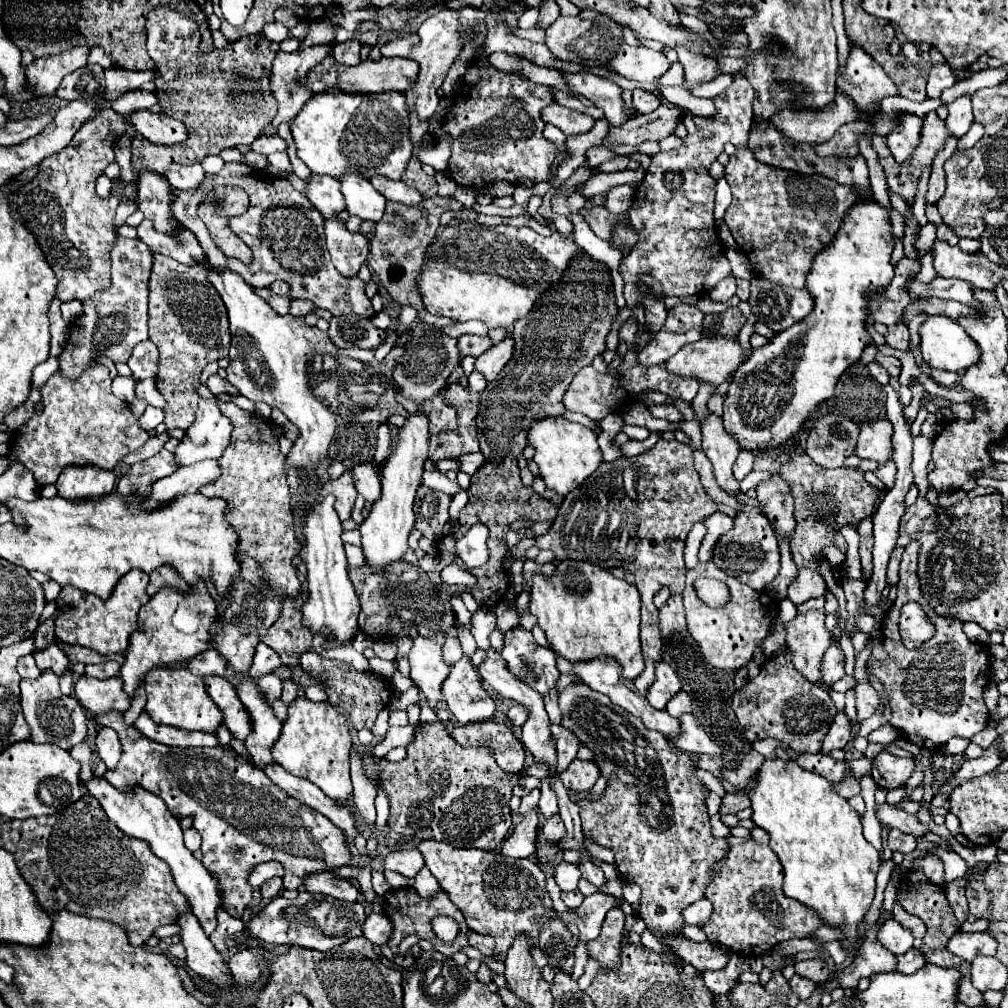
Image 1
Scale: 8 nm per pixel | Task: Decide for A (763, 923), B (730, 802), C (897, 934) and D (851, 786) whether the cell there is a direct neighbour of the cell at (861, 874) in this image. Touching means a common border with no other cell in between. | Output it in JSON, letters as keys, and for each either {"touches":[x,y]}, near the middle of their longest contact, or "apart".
{"A":{"touches":[783,890]},"B":{"touches":[750,790]},"C":"apart","D":{"touches":[837,793]}}

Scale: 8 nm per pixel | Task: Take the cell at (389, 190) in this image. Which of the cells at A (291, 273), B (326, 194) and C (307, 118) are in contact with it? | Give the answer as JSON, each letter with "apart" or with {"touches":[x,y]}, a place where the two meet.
{"A":"apart","B":"apart","C":{"touches":[385,177]}}

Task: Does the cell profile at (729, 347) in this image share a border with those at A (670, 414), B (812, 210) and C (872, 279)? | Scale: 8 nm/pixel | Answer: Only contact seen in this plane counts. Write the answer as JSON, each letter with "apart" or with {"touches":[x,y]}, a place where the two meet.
{"A":"apart","B":"apart","C":{"touches":[740,365]}}

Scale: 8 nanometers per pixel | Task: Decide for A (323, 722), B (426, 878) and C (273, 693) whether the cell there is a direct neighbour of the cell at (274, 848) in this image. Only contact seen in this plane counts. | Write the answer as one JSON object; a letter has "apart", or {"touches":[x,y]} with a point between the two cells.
{"A":"apart","B":"apart","C":"apart"}

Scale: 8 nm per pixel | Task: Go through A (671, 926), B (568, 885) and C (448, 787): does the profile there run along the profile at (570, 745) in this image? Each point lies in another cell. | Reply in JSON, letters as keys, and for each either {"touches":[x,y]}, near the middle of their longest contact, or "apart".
{"A":{"touches":[573,733]},"B":"apart","C":"apart"}

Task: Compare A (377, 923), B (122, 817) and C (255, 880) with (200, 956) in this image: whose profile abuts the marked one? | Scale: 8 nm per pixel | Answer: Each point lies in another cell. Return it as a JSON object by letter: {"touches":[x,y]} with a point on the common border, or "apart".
{"A":"apart","B":{"touches":[199,923]},"C":"apart"}

